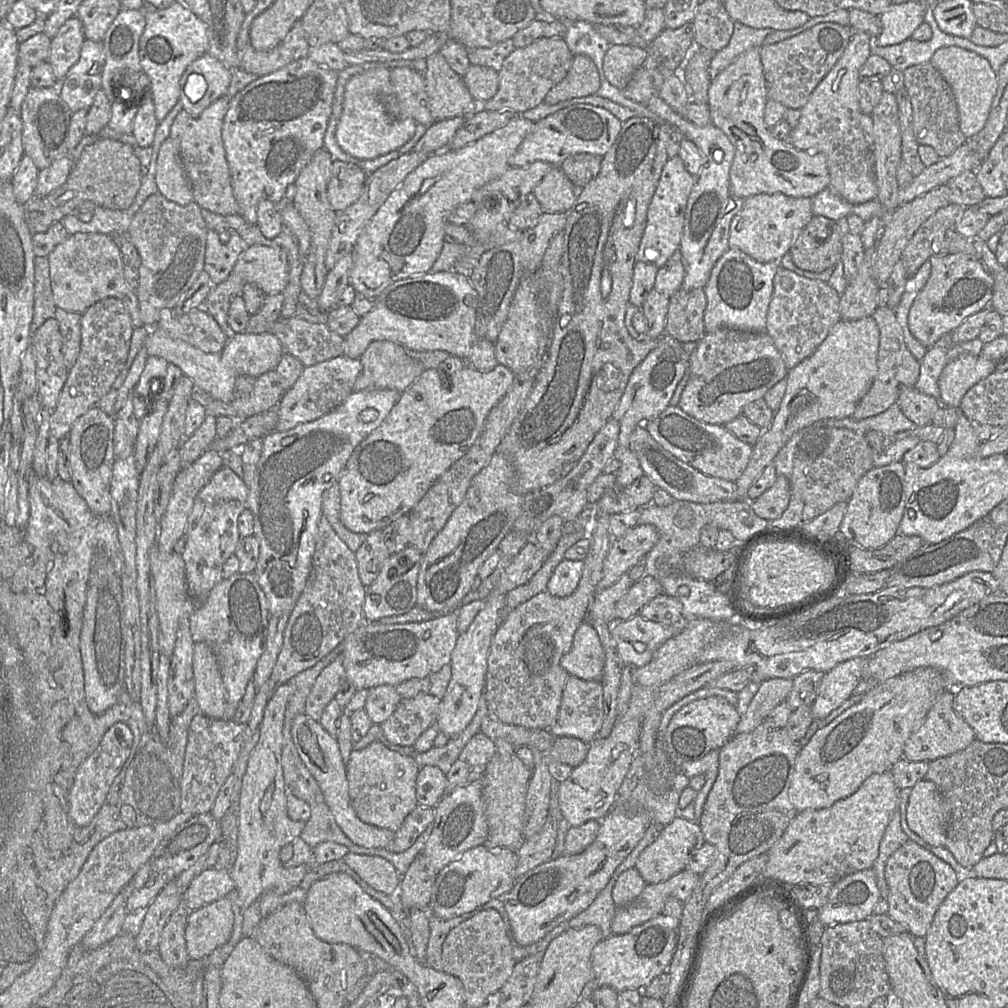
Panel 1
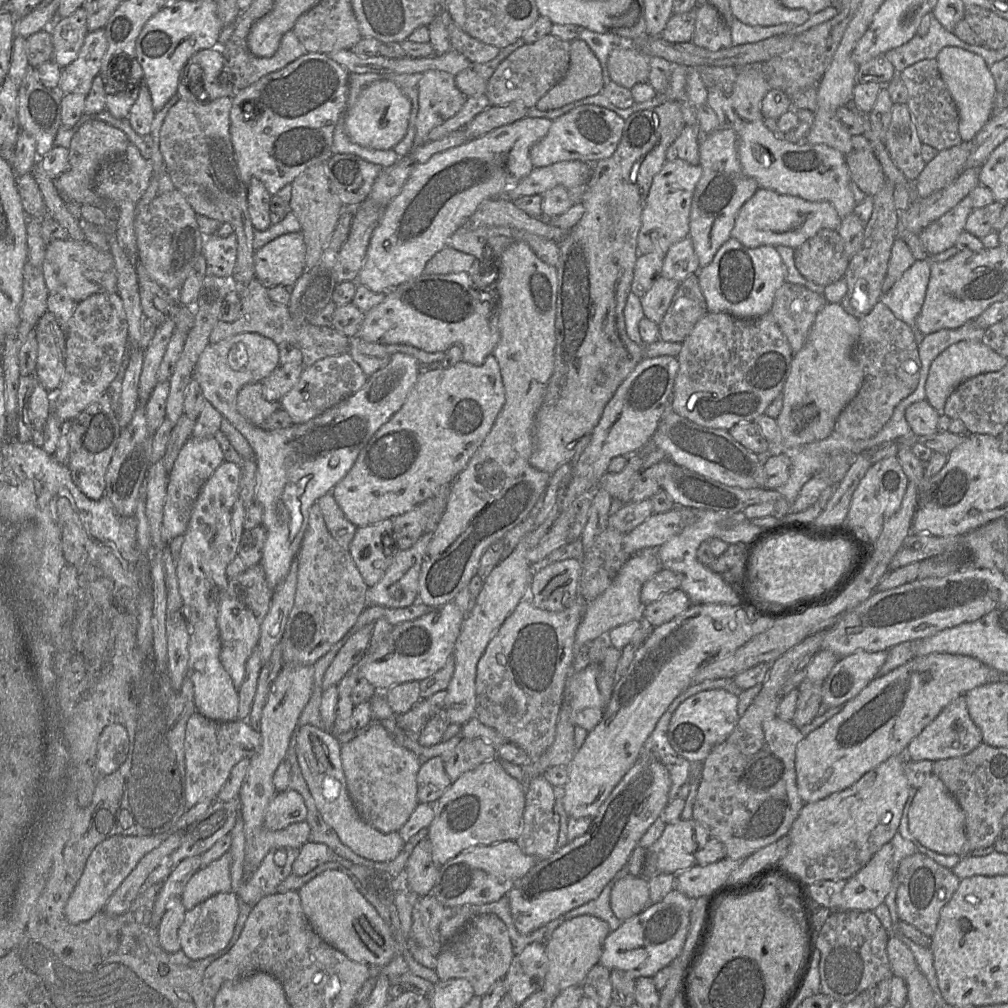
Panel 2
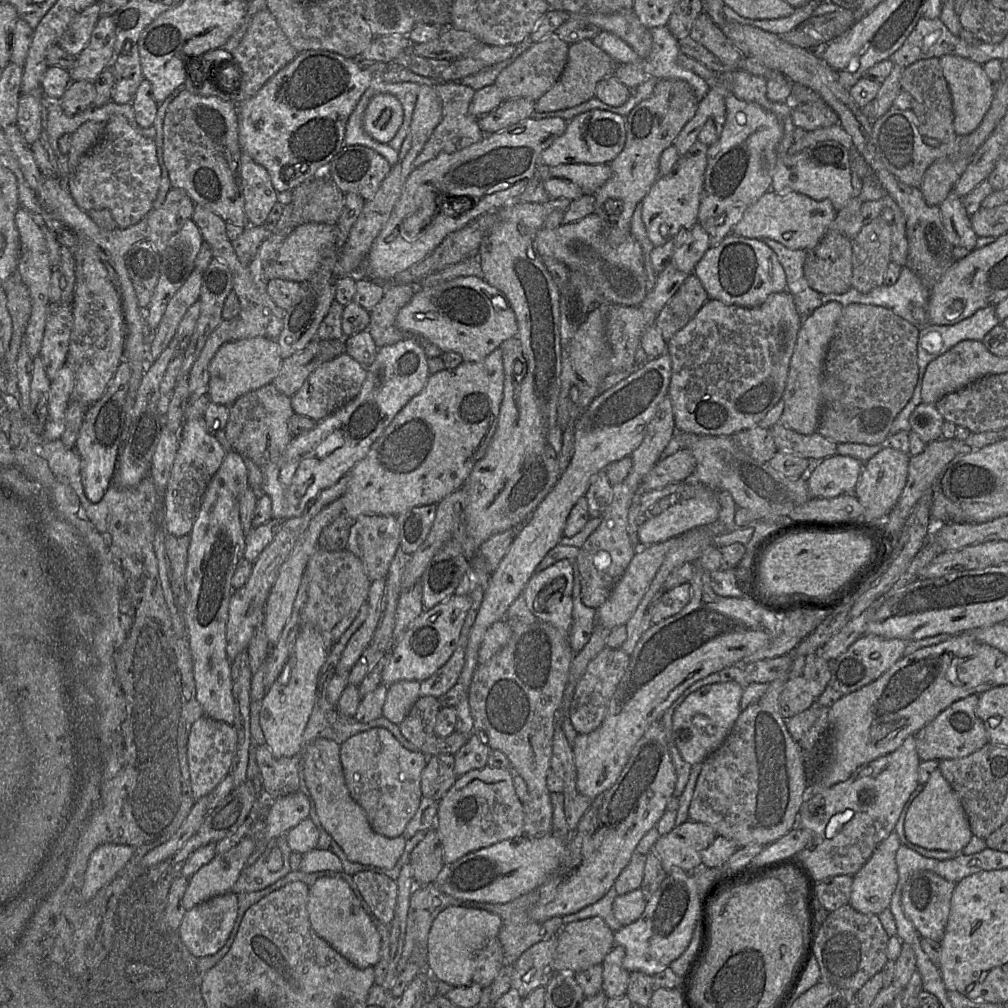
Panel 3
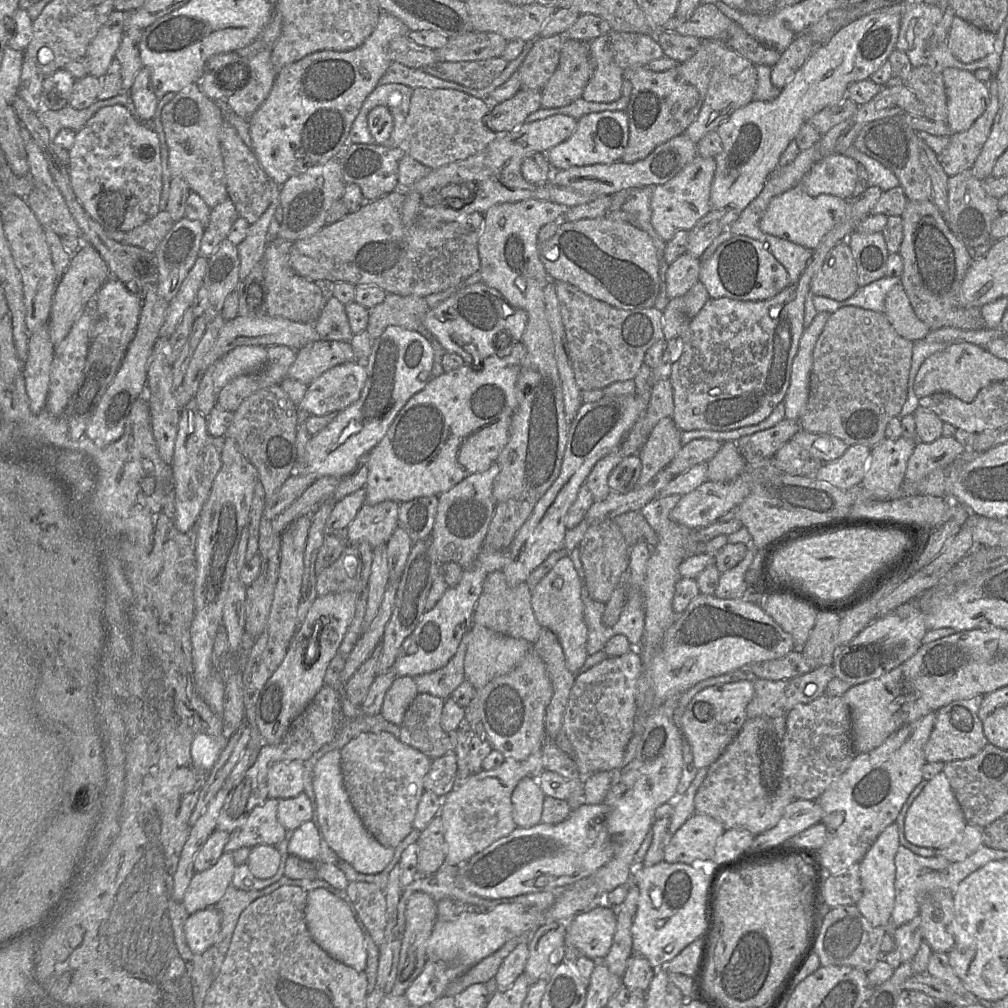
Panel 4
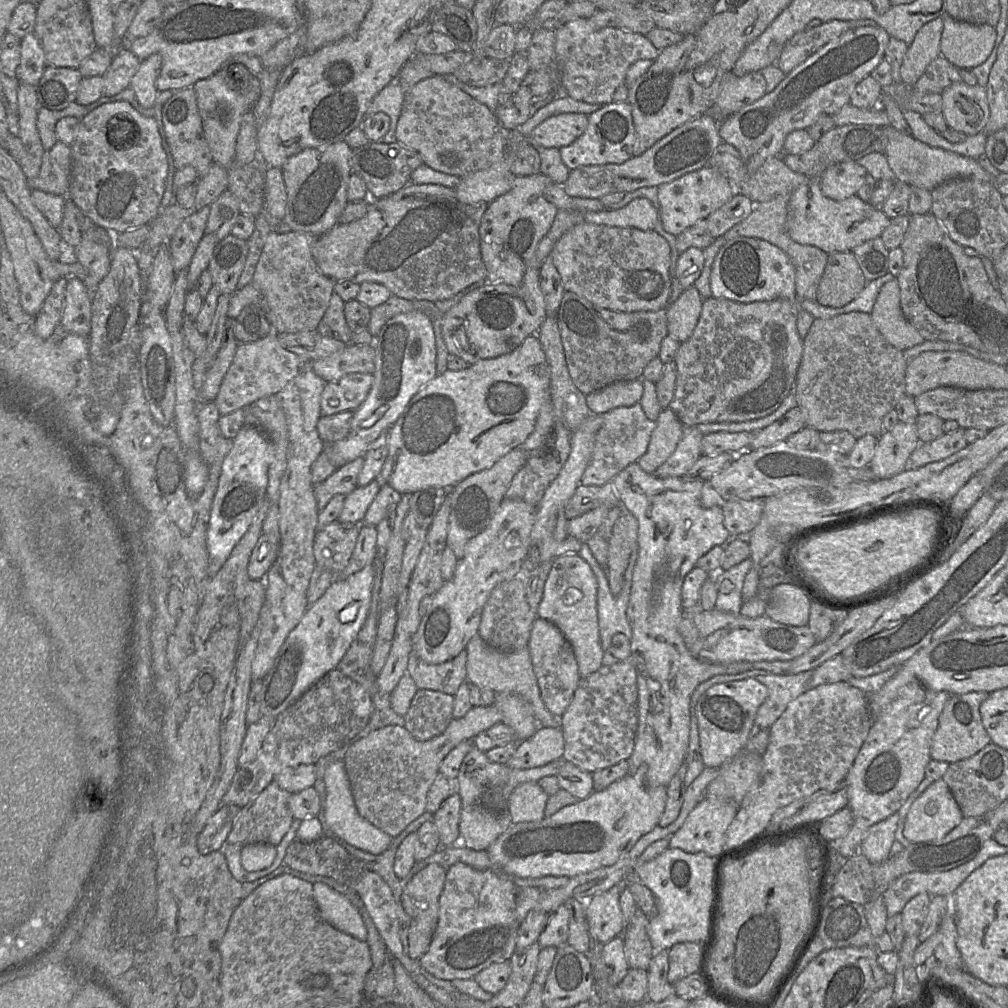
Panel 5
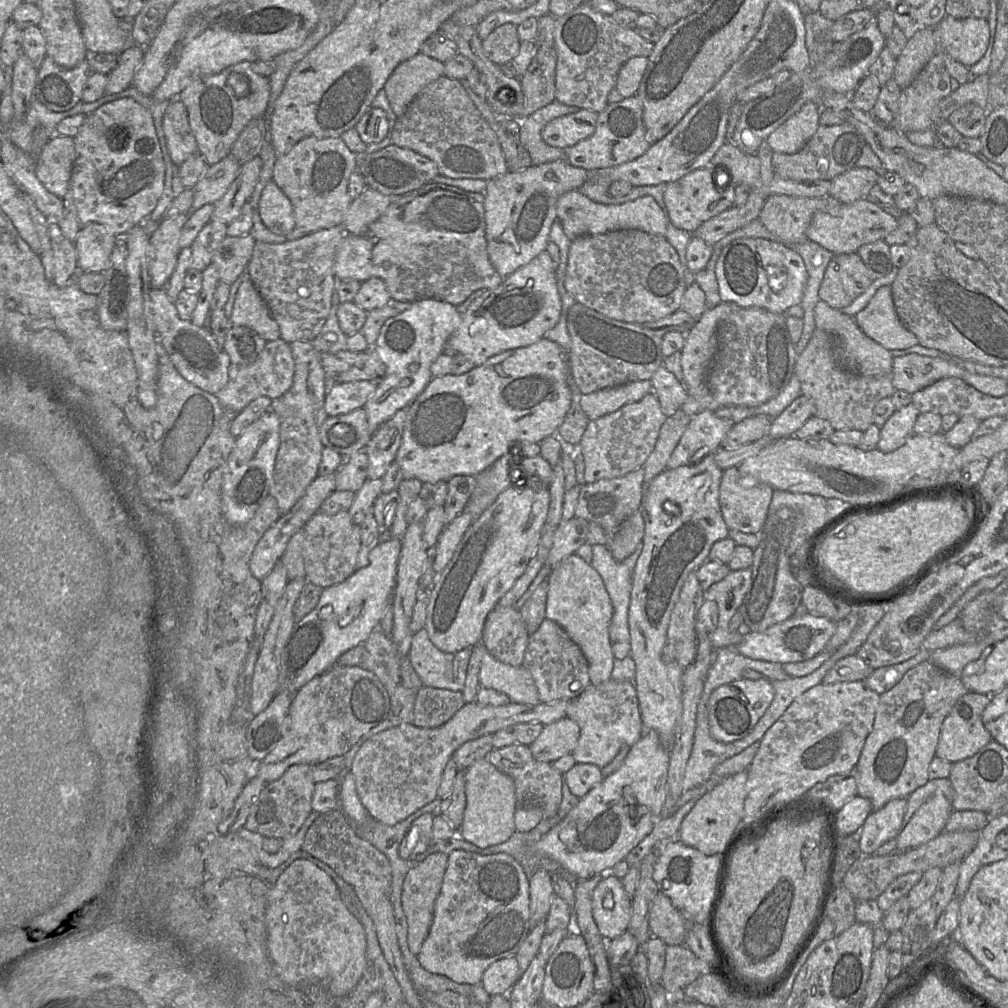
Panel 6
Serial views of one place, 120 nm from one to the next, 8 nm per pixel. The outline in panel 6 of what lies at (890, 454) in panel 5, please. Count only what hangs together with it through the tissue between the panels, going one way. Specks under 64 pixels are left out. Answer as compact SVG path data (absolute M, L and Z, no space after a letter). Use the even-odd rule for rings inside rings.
M911 403L896 410L880 428L877 449L889 453L903 446L913 435L913 427L919 414L918 409Z

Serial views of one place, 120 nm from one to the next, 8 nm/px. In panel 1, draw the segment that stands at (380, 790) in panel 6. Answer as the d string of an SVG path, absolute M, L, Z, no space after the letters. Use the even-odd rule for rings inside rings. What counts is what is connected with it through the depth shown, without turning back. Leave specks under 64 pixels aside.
M374 741L360 750L353 750L346 762L349 795L357 816L365 823L396 831L406 816L417 806L416 777L420 766L409 756L389 749L383 743Z

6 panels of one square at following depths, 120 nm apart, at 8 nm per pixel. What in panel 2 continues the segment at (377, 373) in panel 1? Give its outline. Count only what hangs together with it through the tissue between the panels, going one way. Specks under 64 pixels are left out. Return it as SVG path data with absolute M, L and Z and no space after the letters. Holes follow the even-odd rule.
M358 336L351 338L348 353L367 377L385 367L391 357L391 354L386 351L385 345L367 342Z

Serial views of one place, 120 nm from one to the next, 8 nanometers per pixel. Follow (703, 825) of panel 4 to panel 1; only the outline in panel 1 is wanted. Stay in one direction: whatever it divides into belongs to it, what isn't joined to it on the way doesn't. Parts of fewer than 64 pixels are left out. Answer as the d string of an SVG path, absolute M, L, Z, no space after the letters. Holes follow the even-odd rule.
M676 816L664 826L658 838L639 855L635 868L646 884L658 884L686 869L691 854L705 843L703 833L697 822Z

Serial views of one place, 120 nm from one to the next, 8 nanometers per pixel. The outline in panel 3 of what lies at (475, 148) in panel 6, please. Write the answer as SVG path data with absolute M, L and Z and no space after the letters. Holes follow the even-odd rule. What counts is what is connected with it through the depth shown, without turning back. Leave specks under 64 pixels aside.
M460 82L434 84L434 89L442 103L442 119L414 160L414 168L422 166L440 153L455 153L479 142L485 137L478 125L478 118L471 116L468 112L475 90Z

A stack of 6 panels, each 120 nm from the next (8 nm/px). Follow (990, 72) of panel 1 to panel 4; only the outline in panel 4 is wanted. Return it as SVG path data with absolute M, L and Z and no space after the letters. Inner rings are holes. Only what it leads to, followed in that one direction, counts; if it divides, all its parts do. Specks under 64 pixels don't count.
M946 68L942 71L947 96L947 125L952 134L968 130L985 111L989 102L987 83L977 80L973 72L958 68Z

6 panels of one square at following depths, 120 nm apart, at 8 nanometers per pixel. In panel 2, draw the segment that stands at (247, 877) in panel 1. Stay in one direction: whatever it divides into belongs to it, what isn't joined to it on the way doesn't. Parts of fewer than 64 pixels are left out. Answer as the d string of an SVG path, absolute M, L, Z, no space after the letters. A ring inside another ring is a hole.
M285 665L270 686L268 698L261 714L261 749L250 758L249 769L239 793L245 834L245 877L251 876L260 866L265 856L271 850L278 848L300 848L298 858L293 864L292 873L295 875L305 875L320 864L333 862L331 861L331 855L334 851L325 844L308 841L310 827L306 821L294 823L276 831L268 830L264 825L268 805L277 793L273 784L273 776L286 757L292 734L298 725L303 709L311 697L313 676L313 665Z

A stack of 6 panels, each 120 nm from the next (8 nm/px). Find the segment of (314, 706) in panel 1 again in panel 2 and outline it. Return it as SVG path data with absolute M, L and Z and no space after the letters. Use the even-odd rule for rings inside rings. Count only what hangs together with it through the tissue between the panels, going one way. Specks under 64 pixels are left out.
M370 623L357 631L335 656L323 678L323 690L338 685L347 672L367 653L373 631Z

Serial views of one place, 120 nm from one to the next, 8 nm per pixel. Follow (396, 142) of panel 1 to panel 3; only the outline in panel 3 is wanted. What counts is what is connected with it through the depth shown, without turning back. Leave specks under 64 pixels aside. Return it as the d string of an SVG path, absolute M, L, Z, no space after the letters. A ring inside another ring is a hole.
M382 93L374 96L363 118L366 133L374 140L388 144L403 122L403 107L393 95Z

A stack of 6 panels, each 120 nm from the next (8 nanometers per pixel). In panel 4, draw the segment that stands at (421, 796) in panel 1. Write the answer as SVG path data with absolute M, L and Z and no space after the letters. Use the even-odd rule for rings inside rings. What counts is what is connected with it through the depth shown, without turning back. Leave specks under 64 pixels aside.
M454 752L432 759L424 778L425 791L445 797L457 785L457 757Z

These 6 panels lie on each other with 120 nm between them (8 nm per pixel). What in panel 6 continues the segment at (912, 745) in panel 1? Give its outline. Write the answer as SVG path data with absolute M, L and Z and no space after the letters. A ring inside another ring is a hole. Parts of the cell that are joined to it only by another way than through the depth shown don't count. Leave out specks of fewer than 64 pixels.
M967 692L955 703L942 723L935 757L955 763L973 756L992 740L981 719L990 701L991 695Z

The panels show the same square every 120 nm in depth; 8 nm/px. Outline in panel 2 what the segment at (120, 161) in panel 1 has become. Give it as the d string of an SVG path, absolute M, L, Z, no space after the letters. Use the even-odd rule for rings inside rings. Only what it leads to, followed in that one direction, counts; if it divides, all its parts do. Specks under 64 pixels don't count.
M88 120L74 134L69 146L69 166L54 180L59 196L65 201L90 204L100 208L107 220L117 221L119 209L115 202L99 196L94 190L94 178L98 168L105 161L125 152L130 141L124 131L101 120Z

